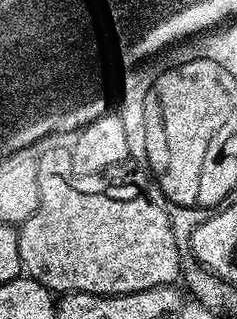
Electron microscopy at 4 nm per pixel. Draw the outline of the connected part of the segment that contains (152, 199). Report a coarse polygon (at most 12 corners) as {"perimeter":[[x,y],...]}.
{"perimeter":[[38,161],[20,265],[53,293],[172,285],[182,249],[139,166]]}

